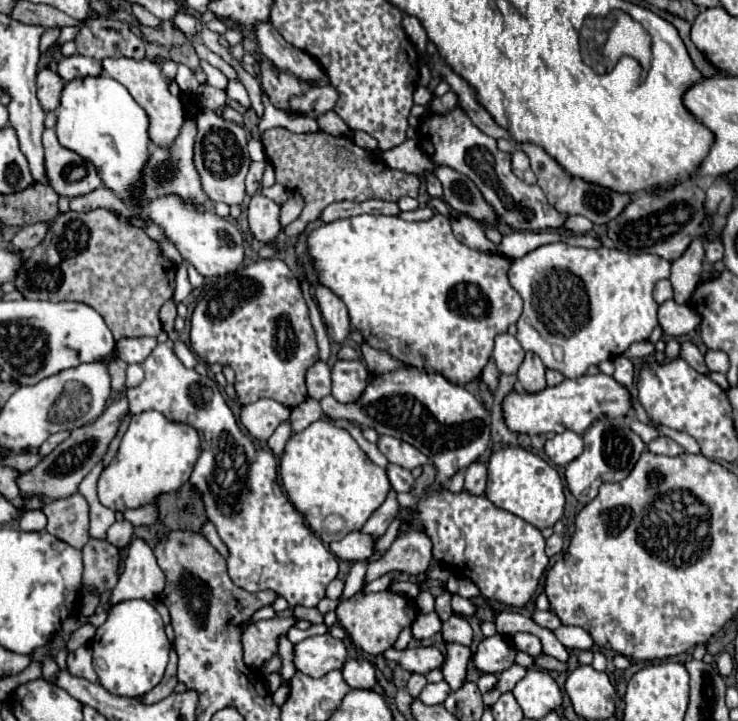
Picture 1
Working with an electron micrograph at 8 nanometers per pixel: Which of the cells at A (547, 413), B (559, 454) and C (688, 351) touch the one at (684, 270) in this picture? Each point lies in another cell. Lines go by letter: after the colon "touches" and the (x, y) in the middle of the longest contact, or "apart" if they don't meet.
A: apart
B: apart
C: apart

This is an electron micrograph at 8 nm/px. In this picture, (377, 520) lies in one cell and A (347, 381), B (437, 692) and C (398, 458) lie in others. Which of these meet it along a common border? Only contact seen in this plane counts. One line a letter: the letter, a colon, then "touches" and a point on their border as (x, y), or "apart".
A: apart
B: apart
C: apart

